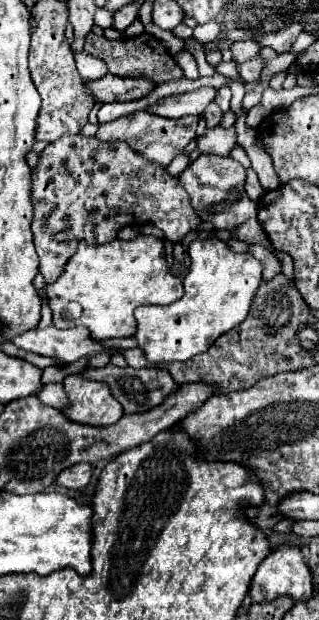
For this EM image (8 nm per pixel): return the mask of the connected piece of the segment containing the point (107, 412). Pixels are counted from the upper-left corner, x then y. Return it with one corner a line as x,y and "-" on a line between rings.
71,374
63,380
63,386
71,400
65,410
69,420
89,426
109,426
123,416
123,408
101,382
91,382
79,374

